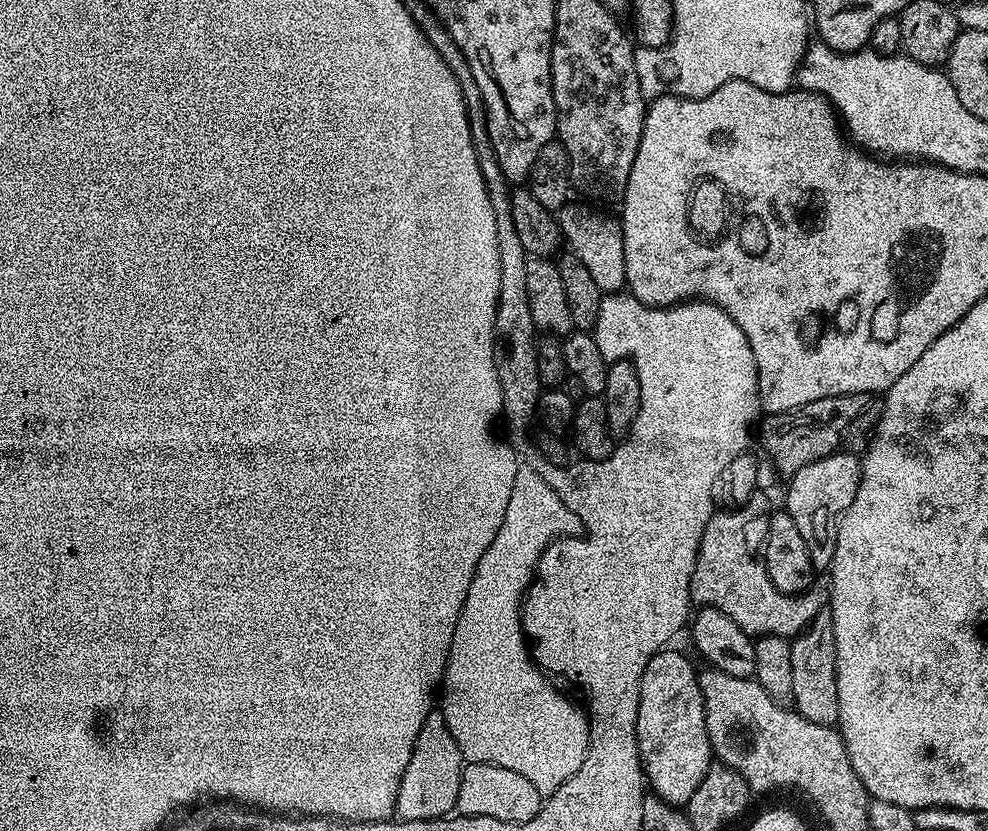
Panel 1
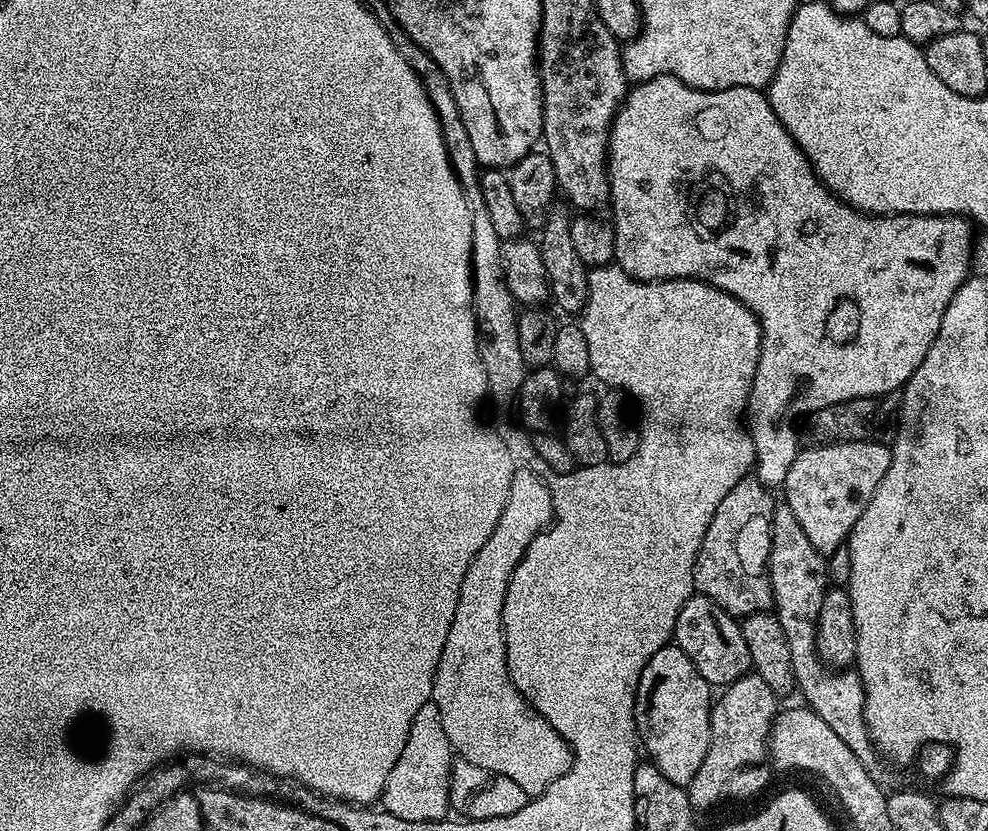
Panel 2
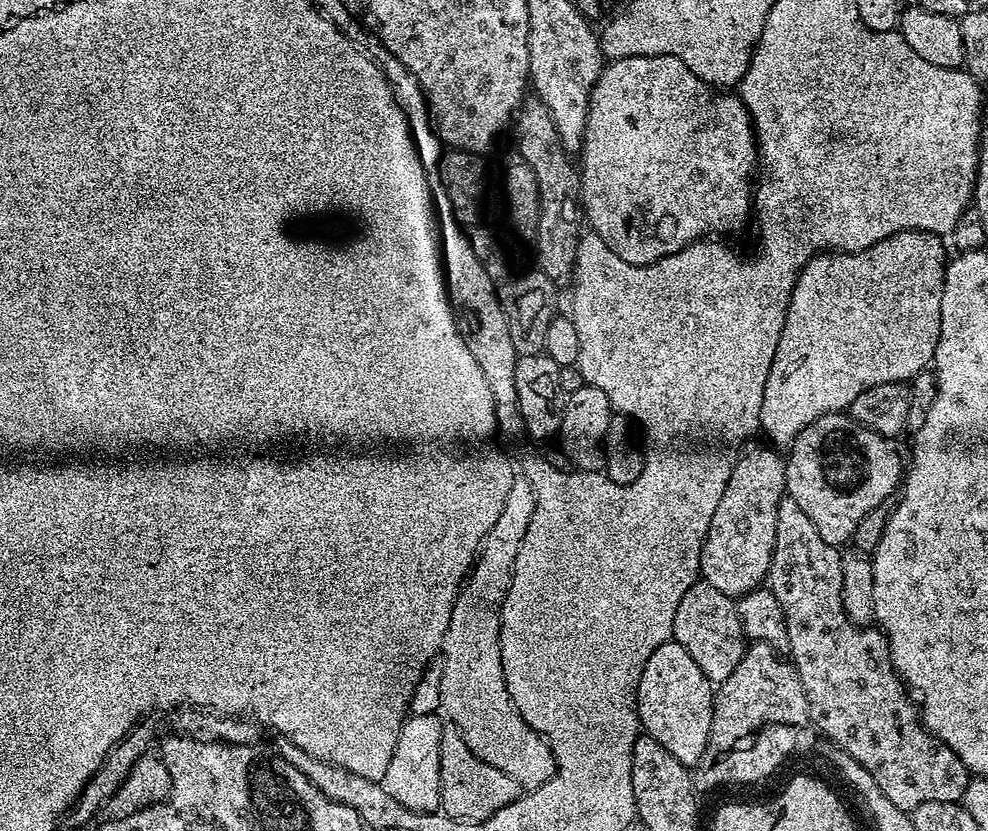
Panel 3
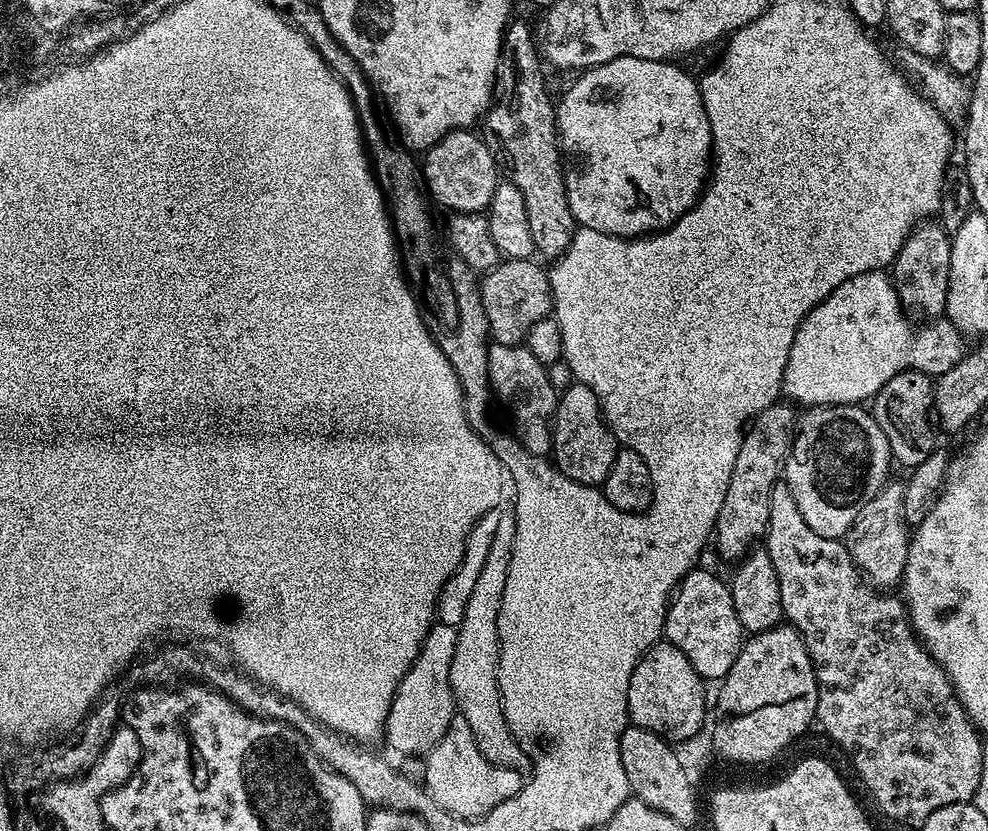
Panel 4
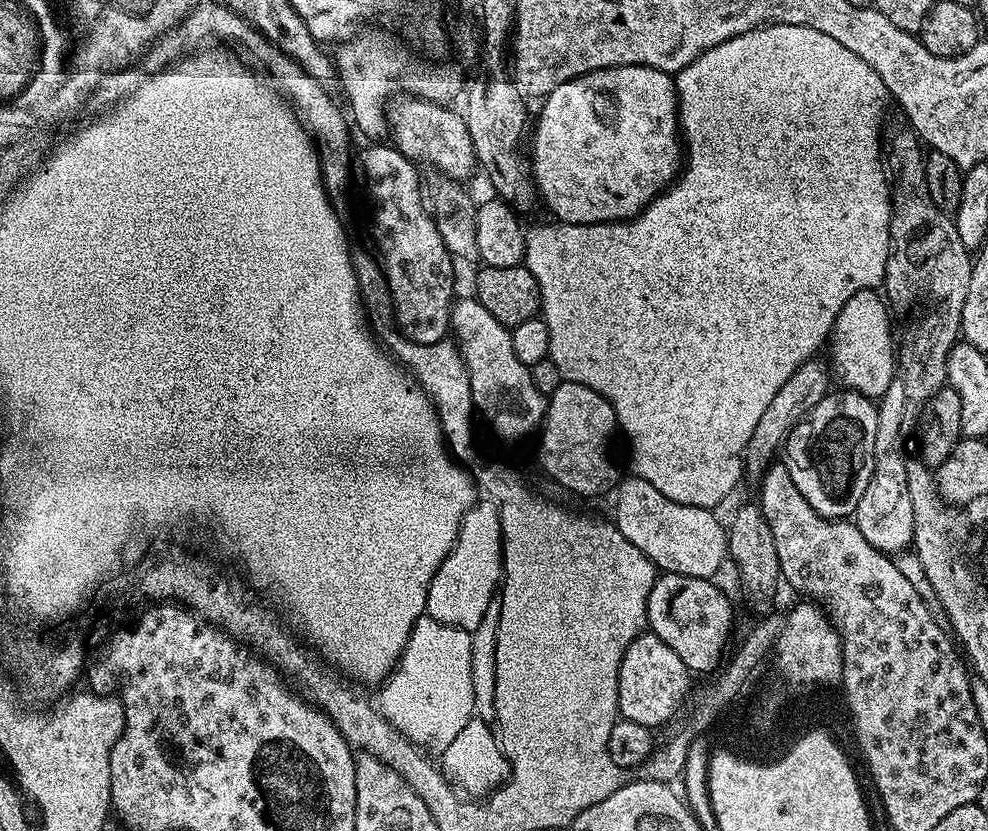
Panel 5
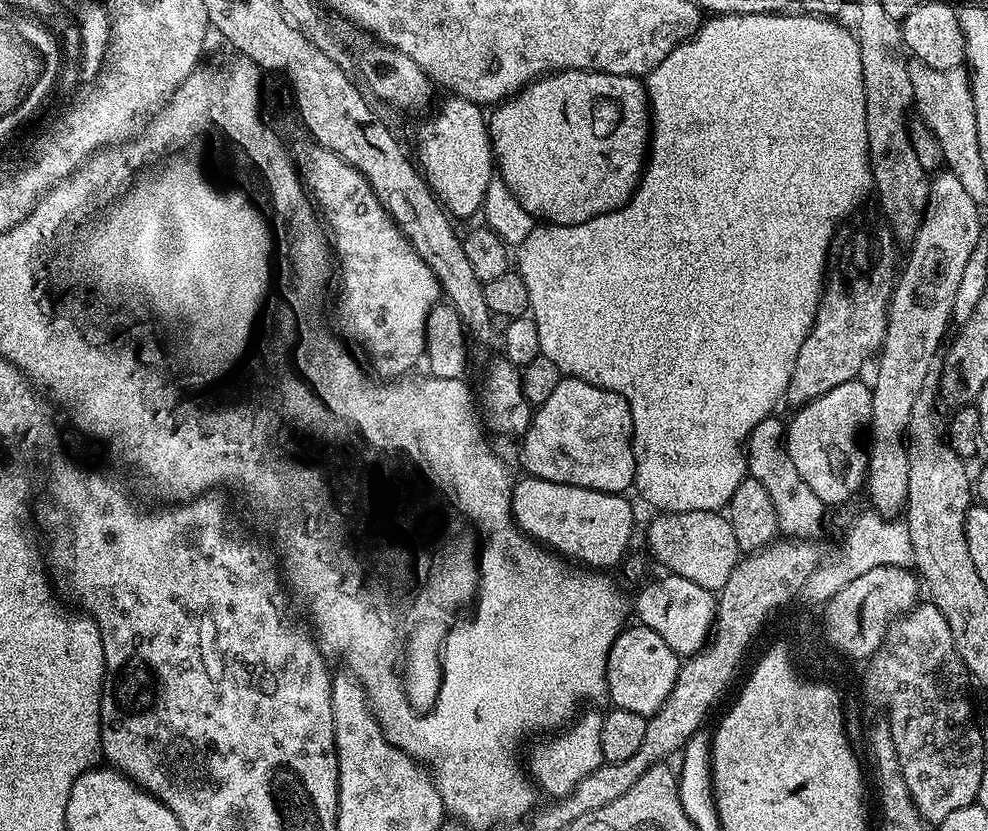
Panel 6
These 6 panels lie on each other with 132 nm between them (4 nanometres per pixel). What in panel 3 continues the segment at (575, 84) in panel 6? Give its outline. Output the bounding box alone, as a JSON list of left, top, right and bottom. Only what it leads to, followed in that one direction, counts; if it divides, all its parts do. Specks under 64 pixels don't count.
[578,56,758,264]

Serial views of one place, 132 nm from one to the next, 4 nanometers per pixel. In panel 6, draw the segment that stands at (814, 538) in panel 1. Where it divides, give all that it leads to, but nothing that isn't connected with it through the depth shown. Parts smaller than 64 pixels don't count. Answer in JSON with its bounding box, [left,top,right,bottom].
[786,378,872,506]

